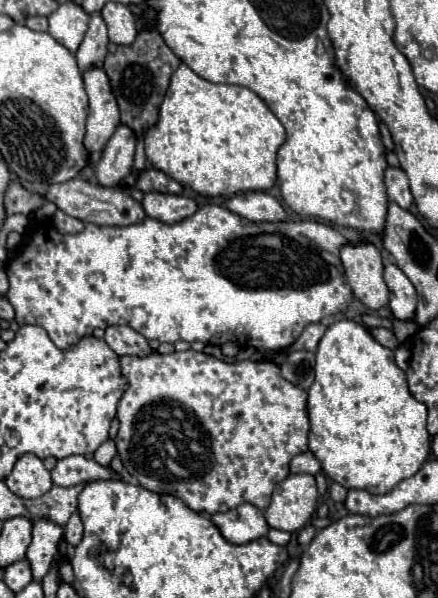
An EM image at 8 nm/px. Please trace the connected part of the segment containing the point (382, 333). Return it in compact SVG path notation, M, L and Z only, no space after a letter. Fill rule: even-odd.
M370 328L370 334L372 334L372 338L378 342L378 344L382 344L382 346L386 346L386 348L390 348L390 350L396 350L398 348L398 340L394 338L394 334L392 334L392 330L390 328Z

